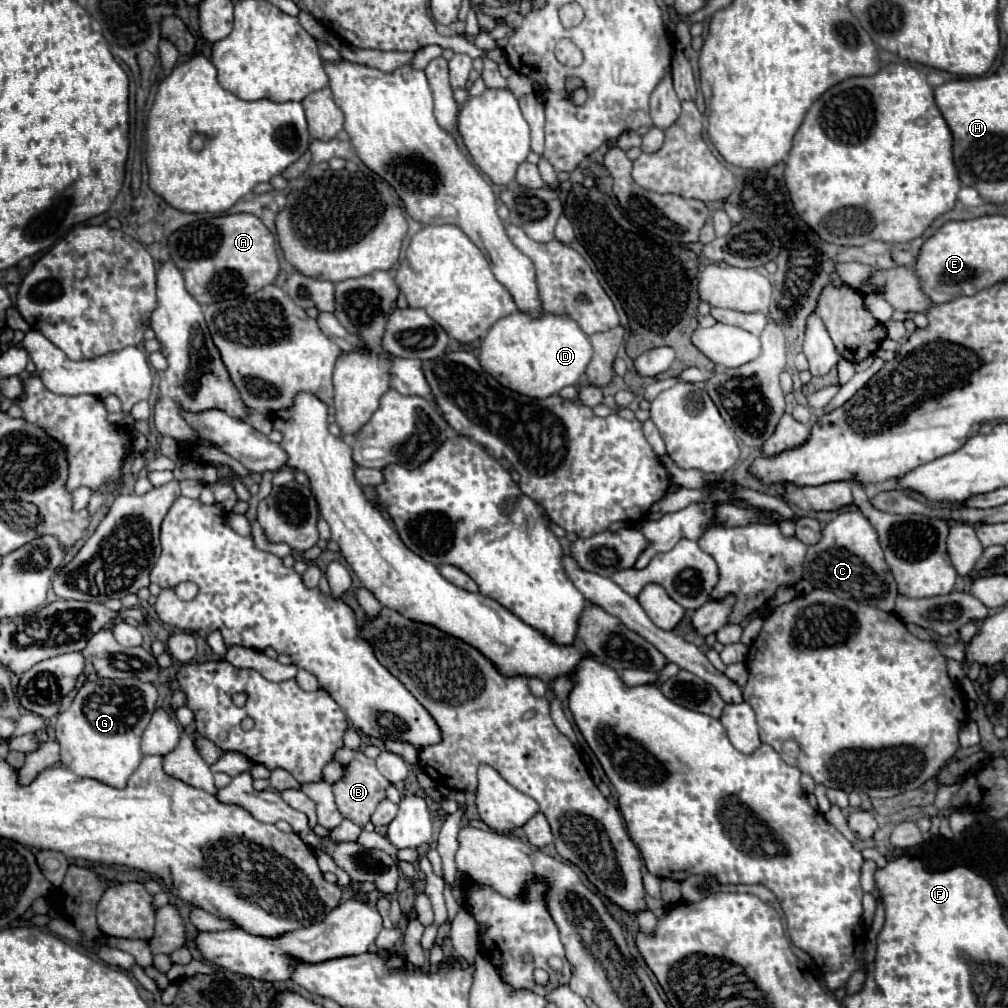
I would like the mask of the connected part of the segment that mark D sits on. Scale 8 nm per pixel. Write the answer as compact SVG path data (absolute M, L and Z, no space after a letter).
M513 312L499 318L489 328L481 342L479 362L505 388L529 398L549 398L559 394L559 390L565 386L575 386L591 356L593 348L589 336L571 316L551 312L531 316L525 312Z

